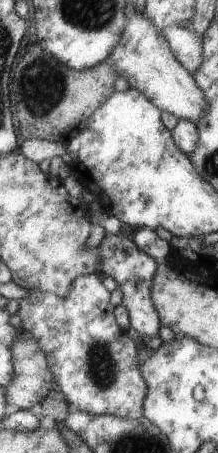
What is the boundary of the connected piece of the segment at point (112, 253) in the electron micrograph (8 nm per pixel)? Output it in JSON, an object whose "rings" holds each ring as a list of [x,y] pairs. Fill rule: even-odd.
{"rings":[[[123,231],[117,234],[106,233],[97,248],[102,257],[103,273],[113,277],[118,283],[119,291],[123,295],[121,305],[129,313],[130,327],[136,329],[137,333],[145,339],[158,335],[162,322],[154,305],[152,289],[154,288],[154,277],[158,275],[159,262],[139,249],[139,246]]]}

